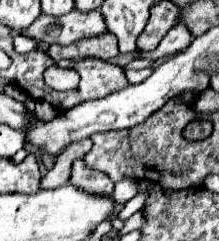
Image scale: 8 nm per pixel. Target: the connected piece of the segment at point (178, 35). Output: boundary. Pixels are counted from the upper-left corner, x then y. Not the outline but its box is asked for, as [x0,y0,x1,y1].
[140,22,190,60]

